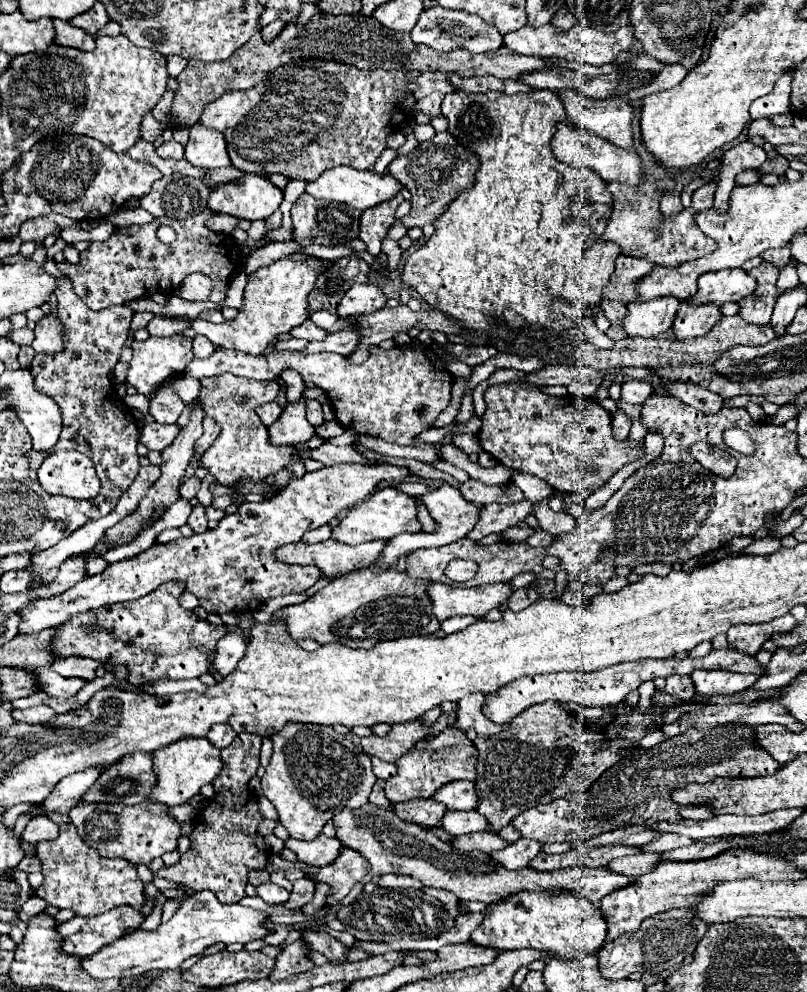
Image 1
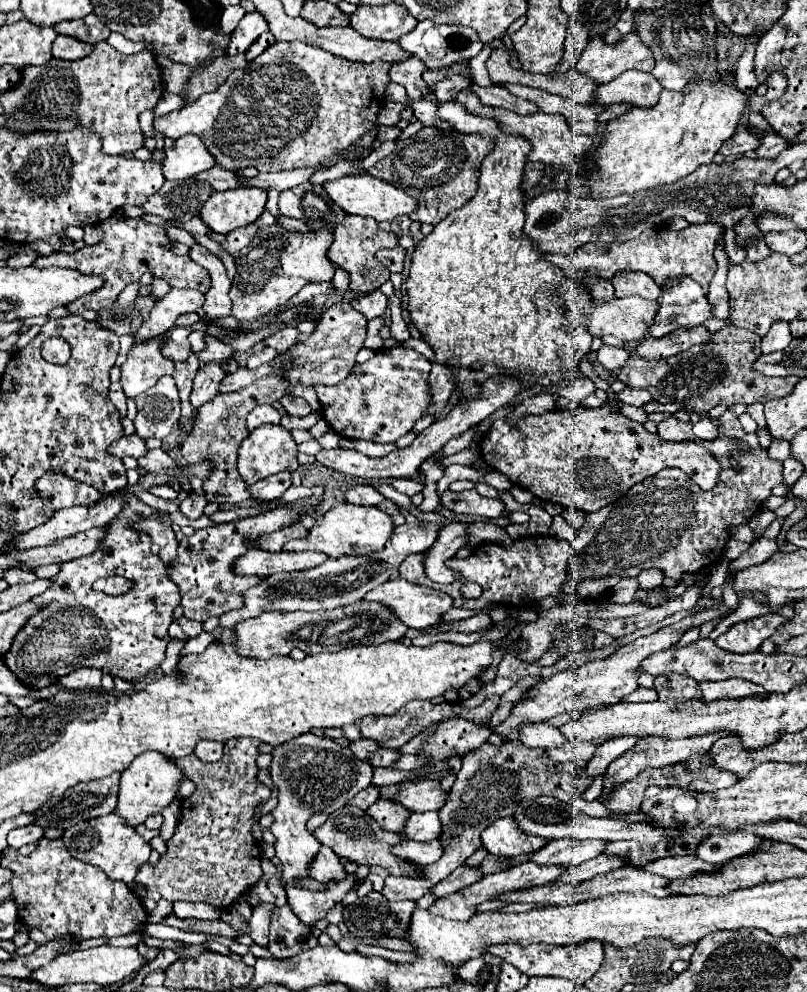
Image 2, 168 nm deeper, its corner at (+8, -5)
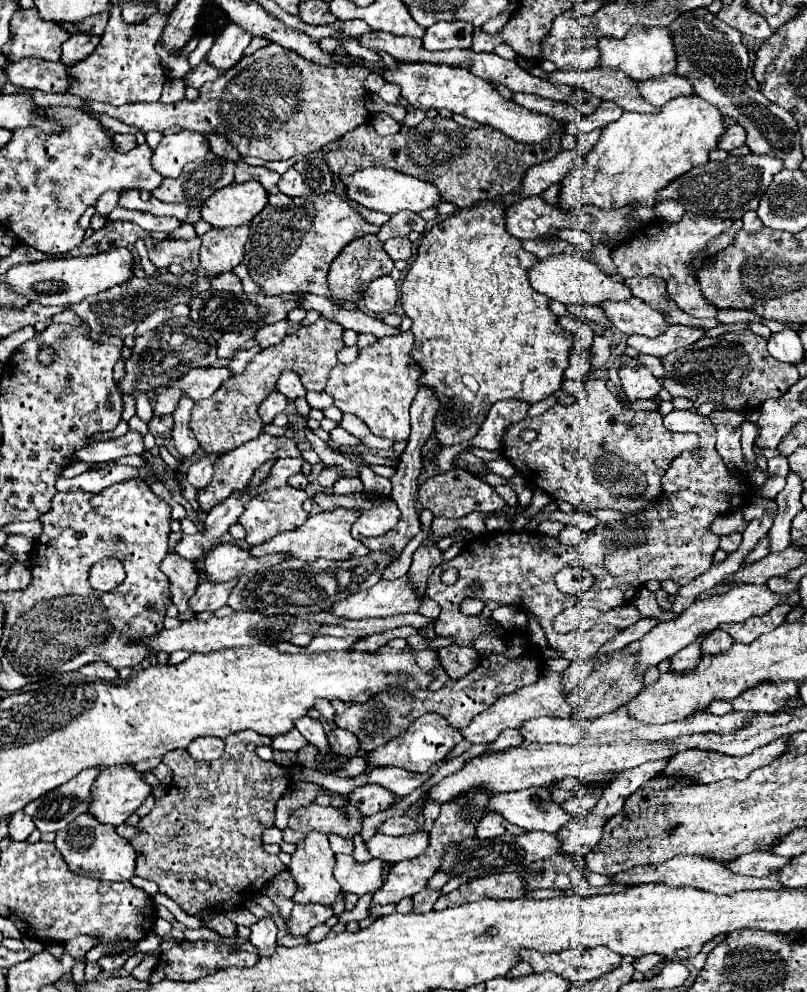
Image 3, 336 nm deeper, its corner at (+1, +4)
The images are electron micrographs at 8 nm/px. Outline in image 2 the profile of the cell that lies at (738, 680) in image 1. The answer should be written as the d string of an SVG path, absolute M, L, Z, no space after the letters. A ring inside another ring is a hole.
M726 679L726 681L714 681L714 683L700 683L700 689L704 693L704 701L718 701L718 699L744 699L744 697L766 697L768 693L752 683L752 681L744 681L744 679Z

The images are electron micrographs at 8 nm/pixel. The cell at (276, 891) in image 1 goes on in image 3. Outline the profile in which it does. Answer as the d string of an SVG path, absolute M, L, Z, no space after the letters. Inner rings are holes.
M261 918L257 924L251 926L249 940L259 948L259 956L271 956L277 948L275 936L277 936L277 924L271 918Z

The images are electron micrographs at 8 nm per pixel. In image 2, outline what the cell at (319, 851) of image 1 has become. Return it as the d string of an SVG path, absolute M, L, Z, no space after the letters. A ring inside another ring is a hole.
M322 847L310 867L312 867L310 869L310 877L320 881L320 883L342 881L346 877L346 871L340 865L340 859L336 857L336 853L332 853L330 847Z

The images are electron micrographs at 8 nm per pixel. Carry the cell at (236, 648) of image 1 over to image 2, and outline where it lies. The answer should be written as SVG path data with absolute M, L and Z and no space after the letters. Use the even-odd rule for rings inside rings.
M418 523L418 525L400 525L396 533L388 539L382 551L362 555L362 557L340 557L328 559L324 565L316 569L292 571L292 573L276 573L264 577L260 585L244 591L244 607L228 611L220 617L220 625L232 629L236 623L246 621L250 617L258 617L264 611L328 611L344 605L352 605L352 601L360 601L368 591L388 581L398 573L400 563L412 553L424 553L438 537L442 529L440 523Z

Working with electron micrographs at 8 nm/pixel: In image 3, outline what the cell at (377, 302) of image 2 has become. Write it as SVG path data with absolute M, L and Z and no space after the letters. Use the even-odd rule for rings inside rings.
M383 276L383 278L373 280L369 284L369 288L365 290L363 300L365 300L365 306L367 306L369 312L389 314L393 310L393 306L397 304L397 300L399 300L397 286L391 280L391 276Z

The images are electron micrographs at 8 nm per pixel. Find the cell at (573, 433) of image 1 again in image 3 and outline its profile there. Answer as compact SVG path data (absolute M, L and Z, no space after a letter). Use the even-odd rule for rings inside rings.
M603 380L586 381L585 389L587 391L587 396L577 398L571 406L555 404L555 406L551 406L545 414L541 414L541 416L525 418L525 420L521 420L521 422L517 422L517 424L511 424L511 426L505 430L505 434L503 434L503 456L505 456L505 458L507 458L507 460L509 460L509 462L511 462L511 464L531 482L531 484L535 484L537 488L545 490L545 492L547 492L551 498L555 498L555 500L571 502L577 510L591 512L591 510L597 510L597 508L611 508L611 510L619 510L619 512L631 512L631 510L647 508L647 506L655 500L655 496L661 492L659 480L661 480L663 472L667 470L667 466L671 464L671 460L675 460L683 450L697 450L697 448L699 448L699 436L697 436L695 432L687 432L687 434L669 432L669 430L663 426L663 418L661 418L657 412L633 412L633 410L623 408L623 404L619 402L619 398L605 386ZM527 428L531 428L531 430L537 432L537 438L535 438L533 442L529 442L529 444L525 444L525 442L519 438L521 430L527 430Z

